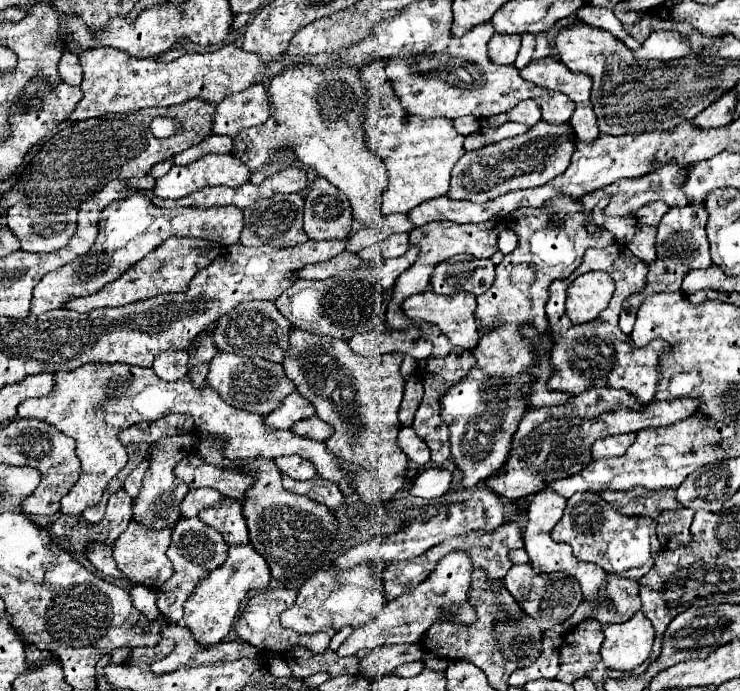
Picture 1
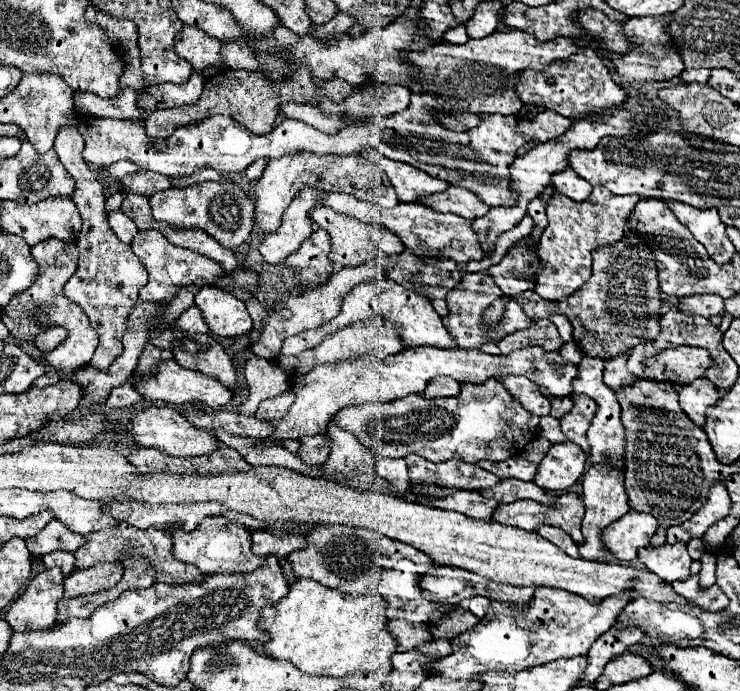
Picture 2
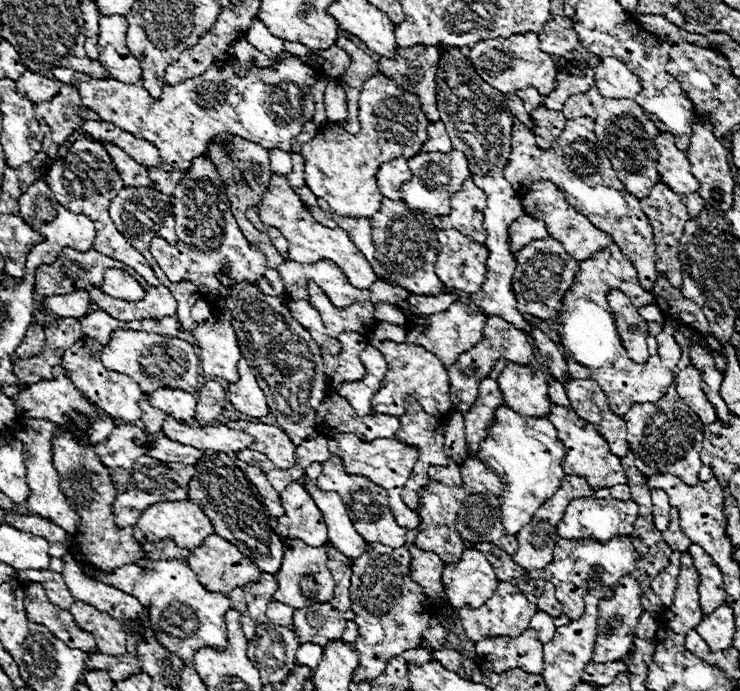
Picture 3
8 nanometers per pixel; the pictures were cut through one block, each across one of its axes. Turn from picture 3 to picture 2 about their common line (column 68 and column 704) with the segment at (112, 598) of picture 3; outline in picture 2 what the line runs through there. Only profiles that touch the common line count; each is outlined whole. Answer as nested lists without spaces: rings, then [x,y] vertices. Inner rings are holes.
[[[704,554],[700,558],[700,562],[702,562],[702,570],[700,570],[698,578],[700,578],[700,588],[704,590],[716,582],[716,558],[712,554]]]

